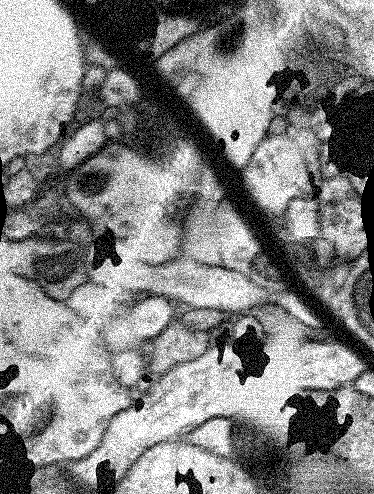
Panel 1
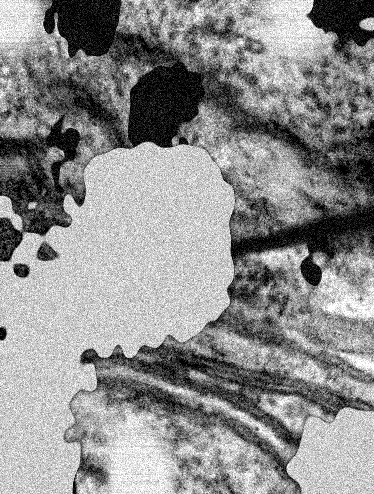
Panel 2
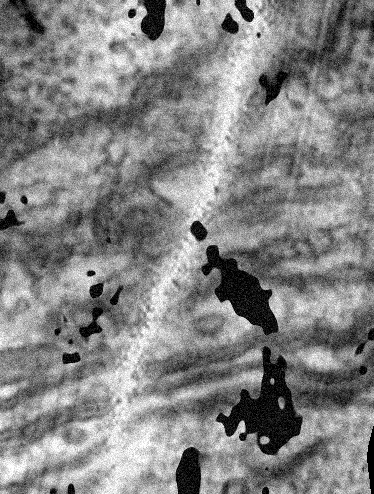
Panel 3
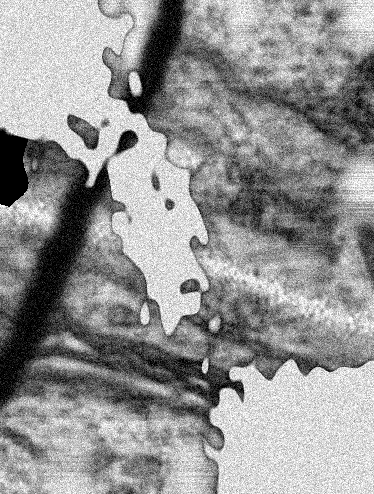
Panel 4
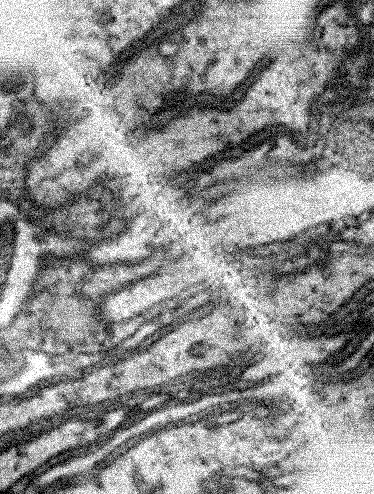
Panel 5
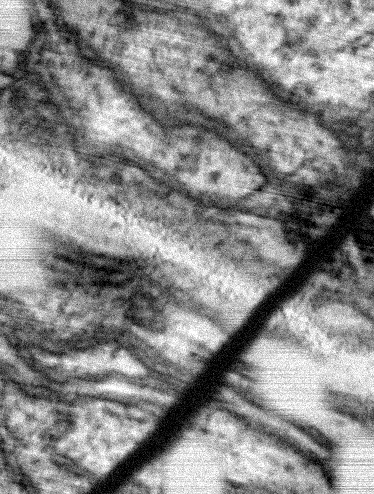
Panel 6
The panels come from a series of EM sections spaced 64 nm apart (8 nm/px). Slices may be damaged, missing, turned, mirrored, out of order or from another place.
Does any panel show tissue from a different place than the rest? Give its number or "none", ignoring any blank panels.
1

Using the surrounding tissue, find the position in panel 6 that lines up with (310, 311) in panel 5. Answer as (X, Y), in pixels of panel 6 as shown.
(64, 329)

